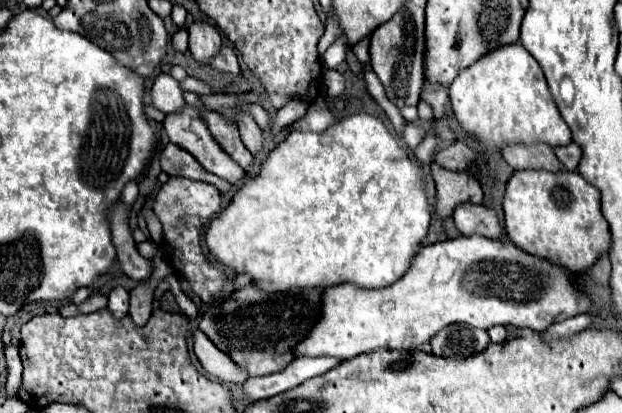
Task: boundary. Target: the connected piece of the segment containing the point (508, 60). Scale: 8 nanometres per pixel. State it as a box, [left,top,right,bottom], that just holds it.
[449,42,571,150]

